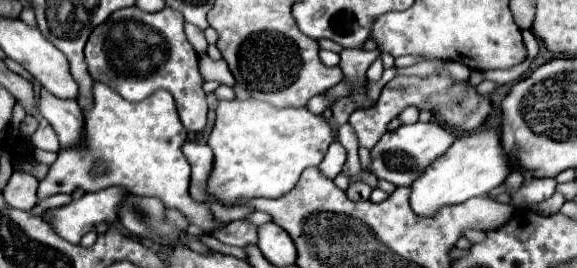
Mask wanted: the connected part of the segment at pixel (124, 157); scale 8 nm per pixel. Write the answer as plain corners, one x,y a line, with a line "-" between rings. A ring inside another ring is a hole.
95,80
93,82
93,106
85,112
83,146
59,150
57,160
49,166
47,176
39,182
39,202
65,192
73,194
77,188
83,192
97,192
107,186
123,186
137,196
155,196
165,208
179,210
189,224
195,224
203,234
213,234
225,224
215,220
213,212
205,204
197,204
189,196
191,168
181,152
187,140
187,132
179,120
173,96
167,90
155,90
141,102
127,102
111,86
-
101,164
105,174
95,176
93,168

